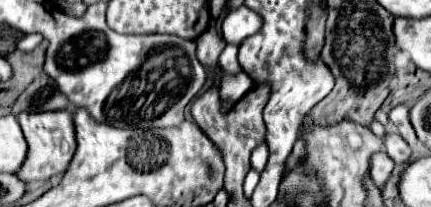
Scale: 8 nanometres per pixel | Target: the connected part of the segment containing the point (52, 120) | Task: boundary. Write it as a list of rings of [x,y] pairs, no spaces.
[[[58,110],[58,112],[22,112],[18,116],[20,128],[24,132],[24,138],[28,142],[28,158],[20,166],[20,172],[16,176],[20,180],[36,182],[36,180],[48,180],[54,174],[66,172],[74,150],[76,150],[76,138],[74,138],[74,122],[72,114],[68,110]]]

